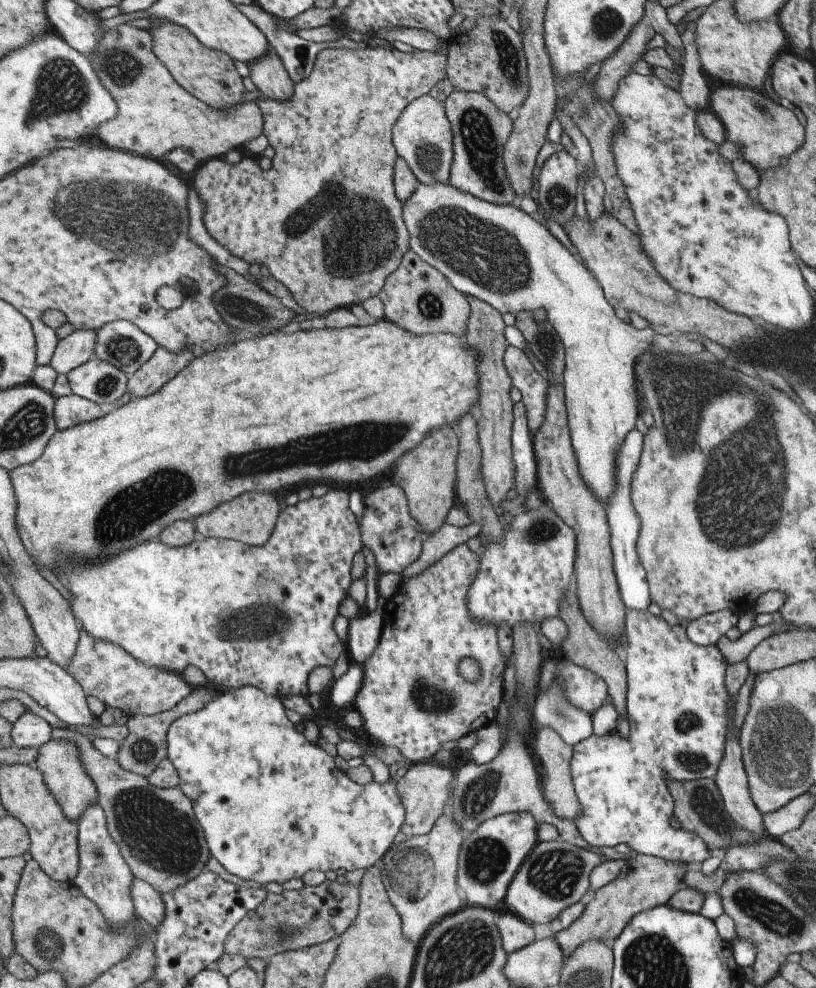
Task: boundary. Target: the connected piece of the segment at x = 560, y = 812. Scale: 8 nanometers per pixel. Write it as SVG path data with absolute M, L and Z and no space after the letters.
M535 727L535 729L539 732L535 733L533 750L535 750L535 754L539 757L541 768L543 768L543 780L541 780L540 786L541 794L544 799L546 798L549 808L558 819L569 821L574 824L576 817L582 814L582 808L574 793L569 770L572 747L565 744L563 740L561 740L561 737L550 728Z

